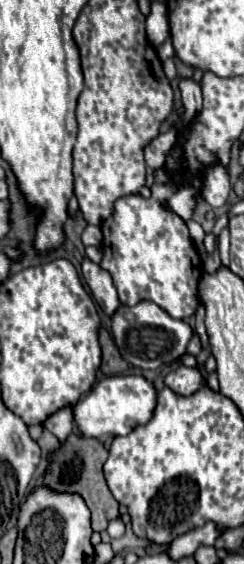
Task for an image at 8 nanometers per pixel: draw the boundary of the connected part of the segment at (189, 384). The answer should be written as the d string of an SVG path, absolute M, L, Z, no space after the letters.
M180 365L176 371L168 373L166 385L168 385L174 393L188 397L188 395L194 395L194 393L196 393L200 387L204 387L206 383L204 383L204 377L202 377L202 373L200 373L198 369L190 369L190 367Z

